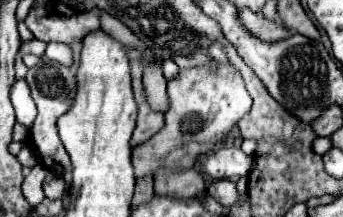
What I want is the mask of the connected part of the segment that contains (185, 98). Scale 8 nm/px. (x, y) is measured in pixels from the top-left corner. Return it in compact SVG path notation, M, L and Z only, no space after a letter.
M214 41L208 47L208 53L214 61L214 65L202 65L202 67L192 67L192 69L180 69L176 79L168 81L168 99L170 99L170 109L166 111L166 125L152 137L152 141L144 141L142 145L136 145L132 151L132 163L134 163L134 173L136 177L152 175L156 169L166 167L166 169L188 169L196 165L196 161L212 153L218 143L224 143L230 135L230 131L236 127L236 123L250 111L252 107L252 97L246 91L246 85L242 81L240 71L228 61L226 49L220 41Z

